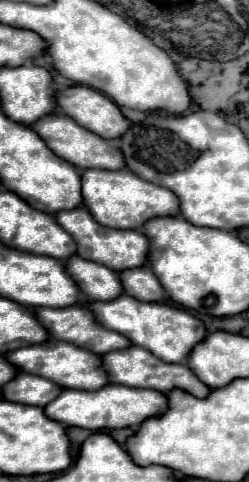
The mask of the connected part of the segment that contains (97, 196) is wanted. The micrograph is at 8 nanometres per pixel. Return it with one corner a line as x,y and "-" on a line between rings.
85,169
81,173
83,179
83,205
91,211
91,215
105,227
113,229
141,229
151,217
175,217
181,213
179,199
171,189
163,189
161,185
151,185
151,181
143,181
137,173
129,169
119,171
103,171
103,169

